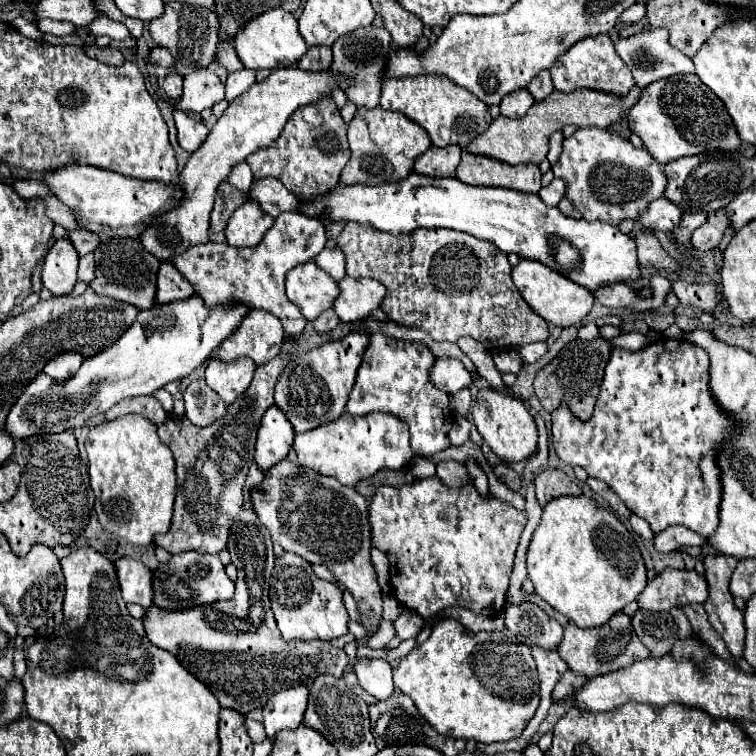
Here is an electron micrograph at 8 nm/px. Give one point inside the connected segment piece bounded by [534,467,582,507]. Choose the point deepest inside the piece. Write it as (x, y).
(550, 483)

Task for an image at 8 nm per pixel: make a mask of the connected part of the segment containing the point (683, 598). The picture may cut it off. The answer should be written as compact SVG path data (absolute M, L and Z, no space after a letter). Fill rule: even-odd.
M666 567L652 581L648 581L646 589L638 595L638 607L648 611L668 611L672 605L686 607L690 603L706 603L706 599L708 599L708 585L702 575L688 569L678 571L678 569Z

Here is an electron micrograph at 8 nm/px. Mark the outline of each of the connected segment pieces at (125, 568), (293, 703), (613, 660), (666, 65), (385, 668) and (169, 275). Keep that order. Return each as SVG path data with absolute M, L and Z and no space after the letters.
M132 557L116 559L118 581L122 589L122 599L126 603L138 603L144 609L152 607L152 571Z
M292 687L276 693L264 705L264 729L268 739L274 739L282 729L296 729L302 723L308 701L308 687Z
M616 613L608 623L594 629L580 629L576 627L576 623L568 621L564 627L560 647L556 647L556 651L566 661L570 671L586 675L588 679L592 679L594 675L606 675L610 671L618 671L622 667L628 667L636 661L644 661L650 657L648 649L640 643L636 633L632 631L630 617L624 613Z
M652 29L652 31L640 31L632 37L618 39L616 53L622 57L622 61L630 67L634 81L638 87L648 87L654 81L660 81L664 77L672 77L676 73L694 73L694 65L690 57L680 53L676 47L668 43L668 33L664 29Z
M360 659L354 667L358 675L358 683L366 693L376 697L378 701L386 701L394 693L392 681L392 665L382 659Z
M164 261L158 269L158 293L156 301L158 303L170 303L170 301L180 301L180 299L190 299L194 295L192 285L172 267L170 261Z

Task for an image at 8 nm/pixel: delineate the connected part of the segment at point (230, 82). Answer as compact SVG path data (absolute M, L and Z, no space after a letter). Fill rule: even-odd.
M242 69L236 73L230 73L226 79L226 101L234 101L238 95L248 91L254 83L254 71L252 69Z

